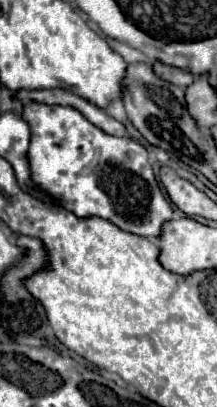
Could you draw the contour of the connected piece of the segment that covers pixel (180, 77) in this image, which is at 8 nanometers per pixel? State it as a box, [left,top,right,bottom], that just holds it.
[152,61,194,87]

